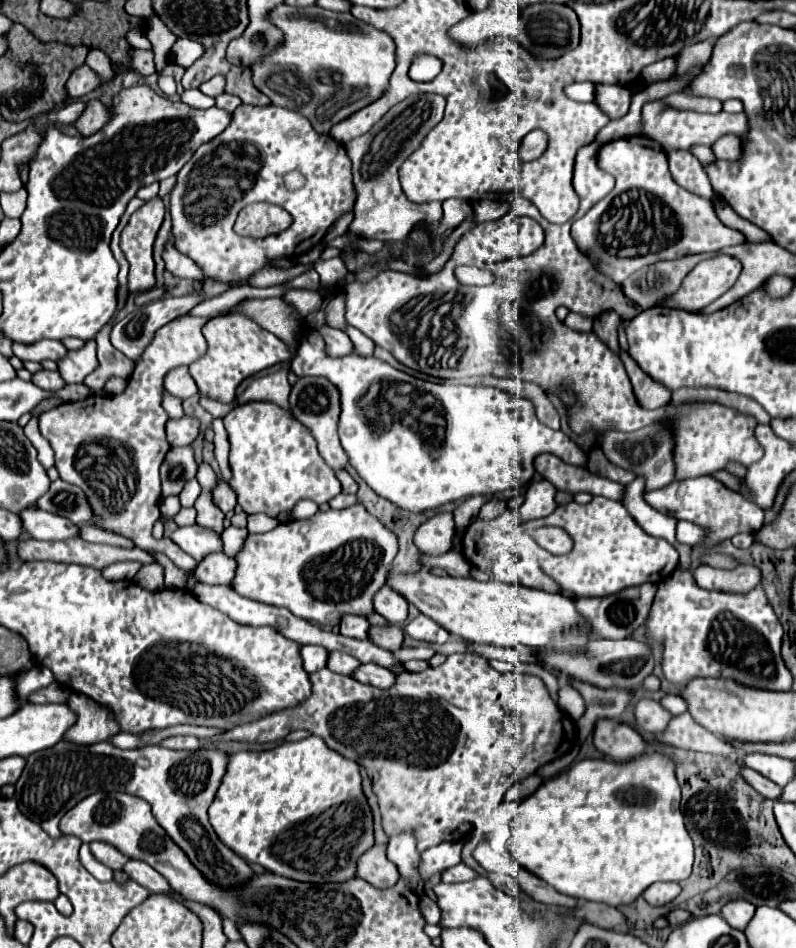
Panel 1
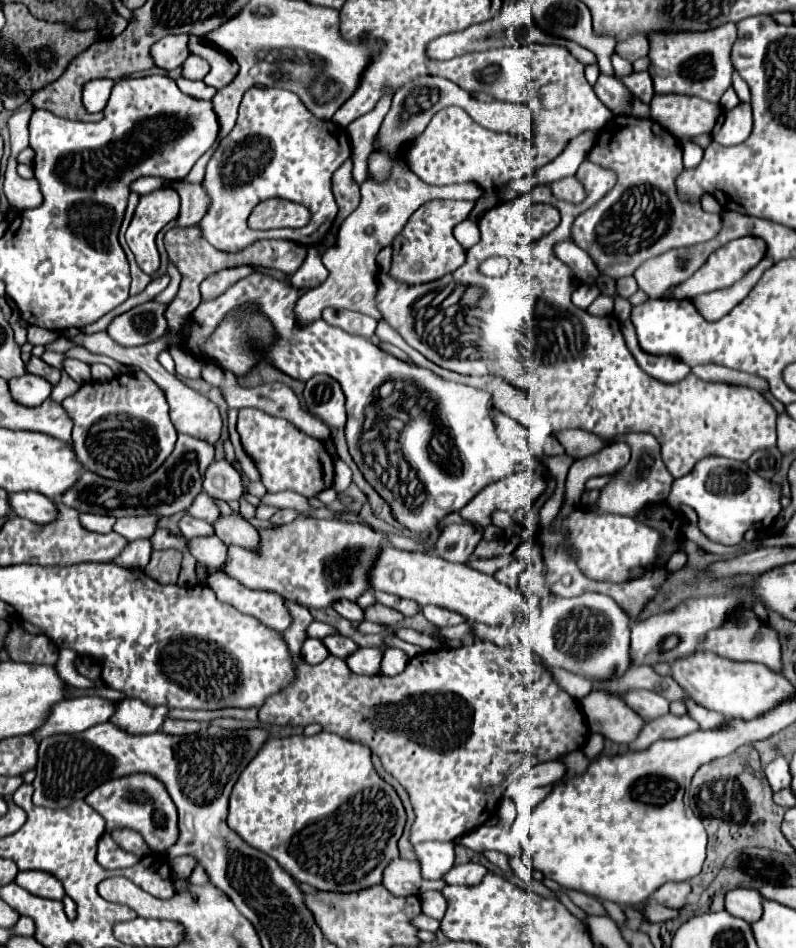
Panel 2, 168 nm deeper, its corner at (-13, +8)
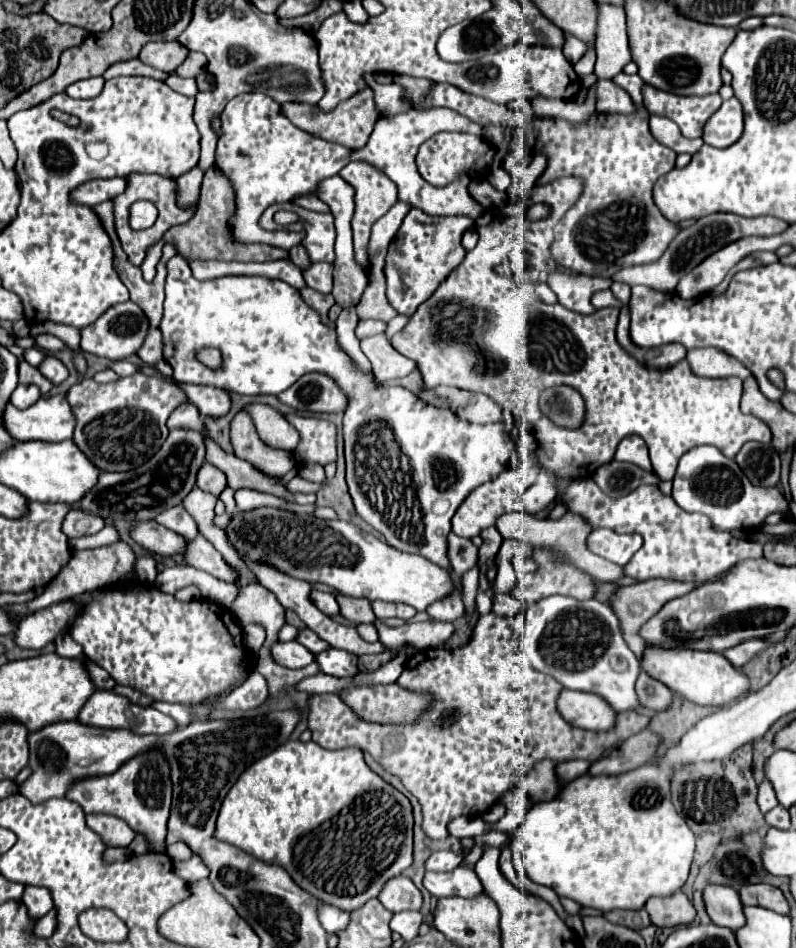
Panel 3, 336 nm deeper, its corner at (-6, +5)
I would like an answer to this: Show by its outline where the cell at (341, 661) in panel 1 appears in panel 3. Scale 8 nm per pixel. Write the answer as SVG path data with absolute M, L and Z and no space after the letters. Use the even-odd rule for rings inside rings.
M300 629L300 635L298 635L298 639L296 641L300 641L306 649L310 649L314 655L318 655L318 653L322 653L322 651L326 651L330 645L326 645L326 641L322 641L312 629Z

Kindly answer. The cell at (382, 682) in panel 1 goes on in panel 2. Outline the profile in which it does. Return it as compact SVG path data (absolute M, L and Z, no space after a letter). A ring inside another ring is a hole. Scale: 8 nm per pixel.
M357 648L353 654L345 658L345 664L349 666L351 672L355 674L365 674L365 676L375 676L379 674L381 666L381 650L379 648Z

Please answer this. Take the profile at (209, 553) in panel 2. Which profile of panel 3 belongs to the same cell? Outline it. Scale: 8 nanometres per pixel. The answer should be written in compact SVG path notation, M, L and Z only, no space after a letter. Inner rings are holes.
M156 521L138 523L130 535L146 551L154 551L158 555L184 555L188 545L184 537L178 537L178 533L170 533L170 529L158 525Z

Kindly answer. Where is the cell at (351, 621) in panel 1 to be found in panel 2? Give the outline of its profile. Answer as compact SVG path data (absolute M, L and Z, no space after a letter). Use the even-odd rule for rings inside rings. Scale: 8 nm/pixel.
M333 602L335 612L339 612L343 618L351 620L351 622L361 622L363 620L363 610L355 604L355 602Z

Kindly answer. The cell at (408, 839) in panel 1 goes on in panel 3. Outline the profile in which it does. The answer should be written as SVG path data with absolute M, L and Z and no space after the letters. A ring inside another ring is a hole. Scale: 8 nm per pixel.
M442 849L442 851L432 851L430 857L426 859L424 867L426 867L426 871L452 871L462 861L464 861L462 855L456 855L448 849Z

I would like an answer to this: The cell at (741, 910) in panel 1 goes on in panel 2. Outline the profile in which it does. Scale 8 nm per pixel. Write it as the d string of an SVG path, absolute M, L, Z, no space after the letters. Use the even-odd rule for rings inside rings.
M735 888L735 890L729 890L725 896L725 910L735 918L743 918L745 922L753 924L763 914L761 902L763 902L763 898L757 890Z

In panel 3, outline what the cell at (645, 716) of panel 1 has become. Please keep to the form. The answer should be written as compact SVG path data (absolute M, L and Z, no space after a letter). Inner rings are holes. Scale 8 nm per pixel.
M554 595L530 603L520 649L528 655L534 669L552 675L566 689L596 693L618 713L642 707L635 691L640 663L622 637L616 613L598 599L578 601L574 597Z

